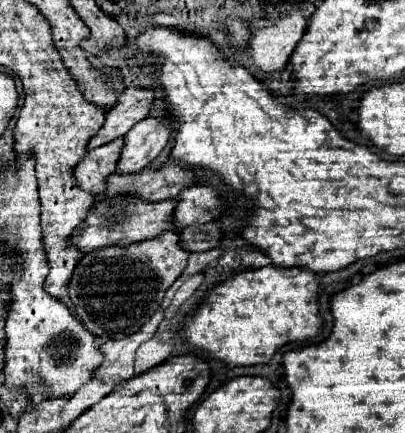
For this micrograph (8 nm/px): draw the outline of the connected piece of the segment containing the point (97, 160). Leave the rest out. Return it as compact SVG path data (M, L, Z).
M120 137L120 139L114 139L106 145L102 145L102 147L88 151L84 155L84 159L74 169L76 185L80 189L94 193L94 195L100 195L104 191L106 177L110 173L114 173L114 169L116 169L116 161L120 157L122 145L124 145L124 141Z

